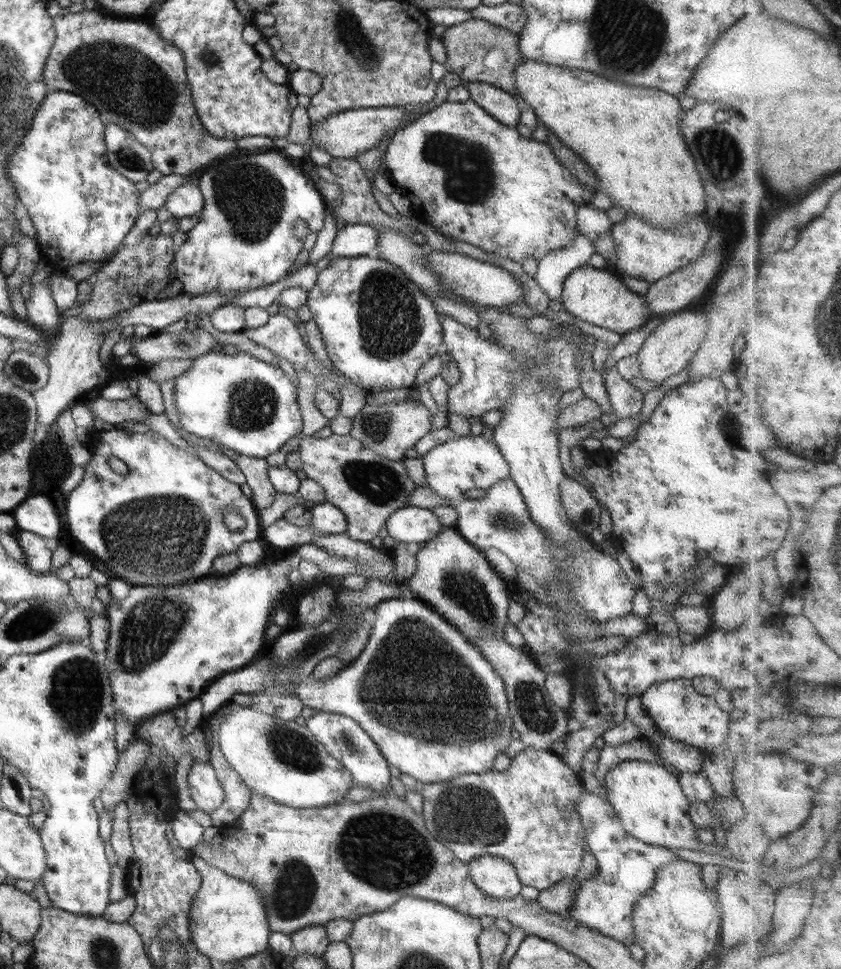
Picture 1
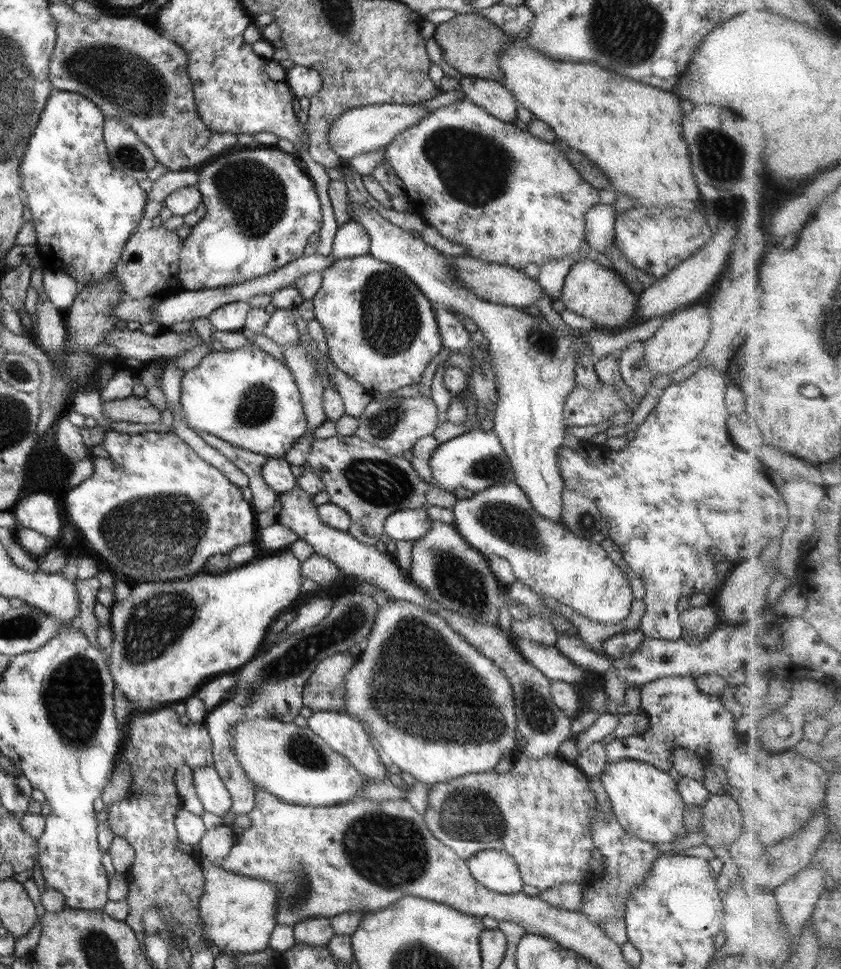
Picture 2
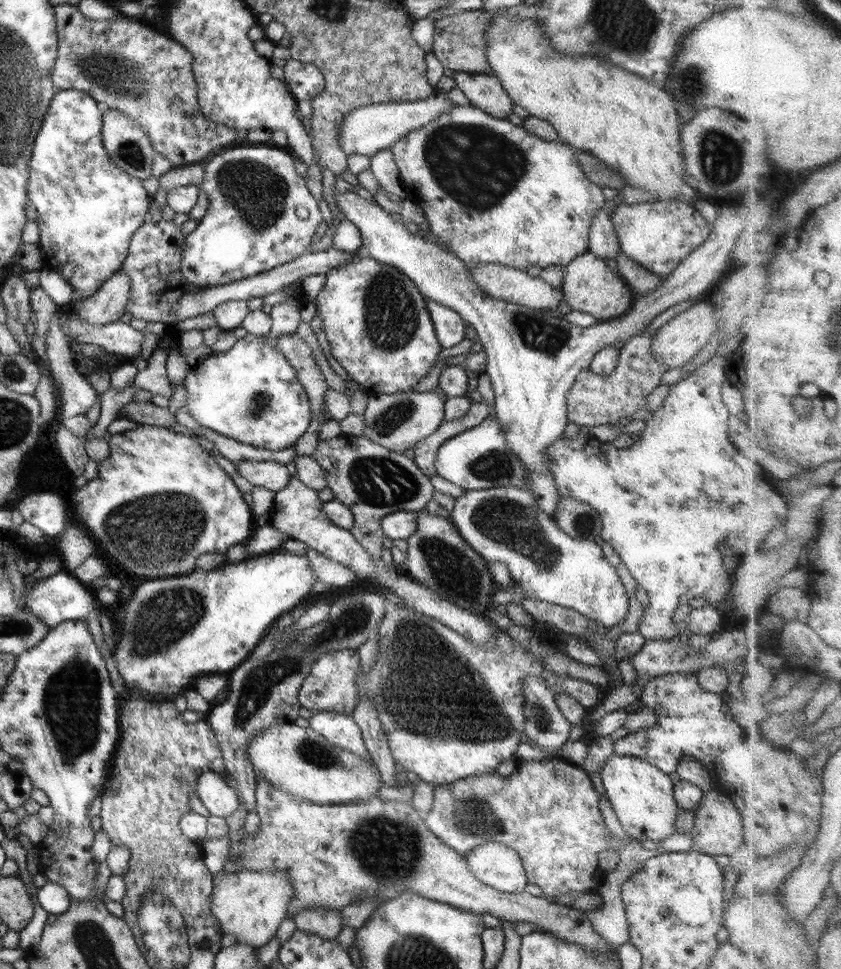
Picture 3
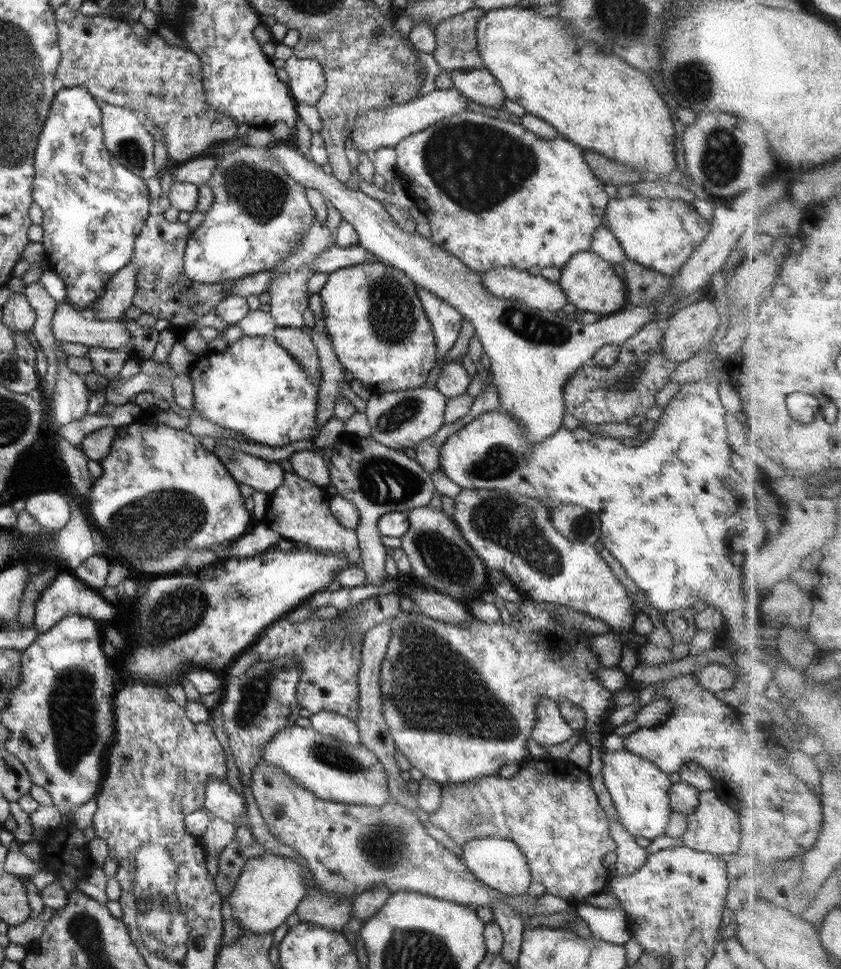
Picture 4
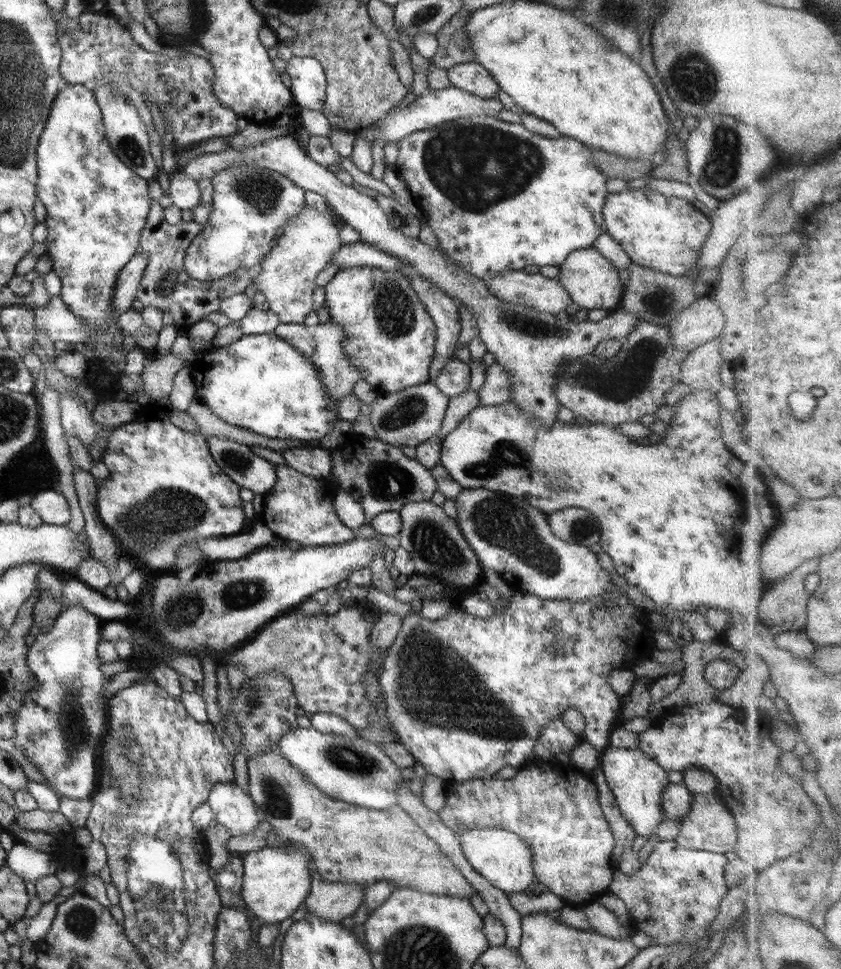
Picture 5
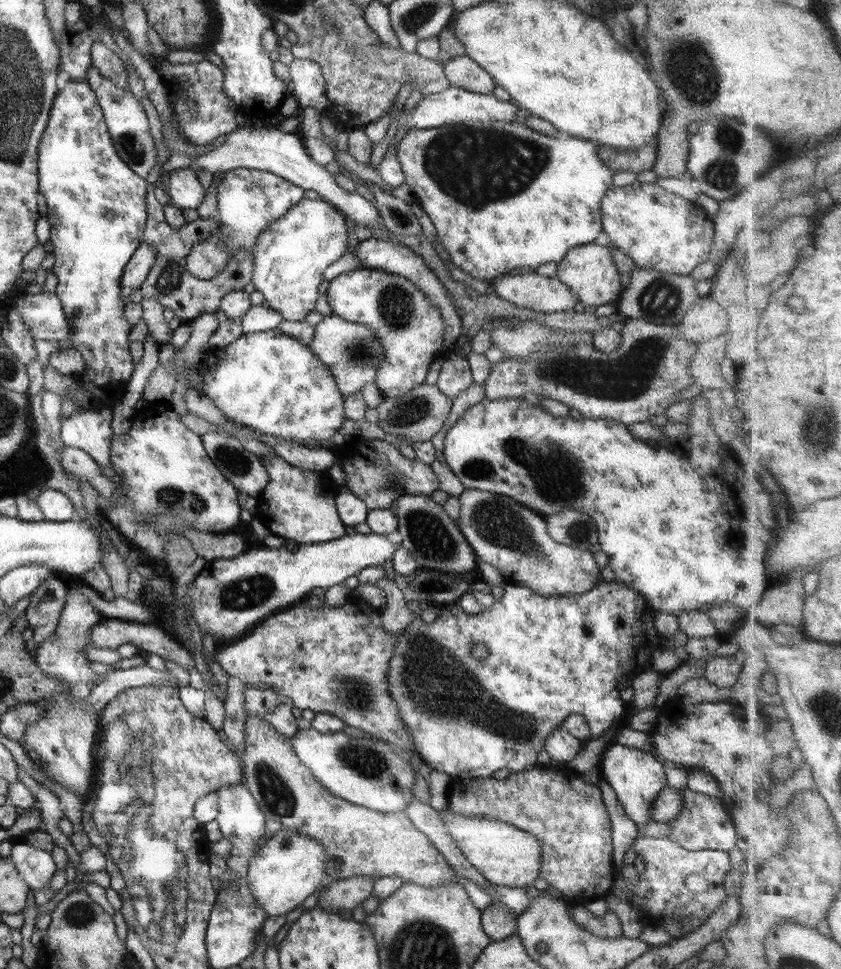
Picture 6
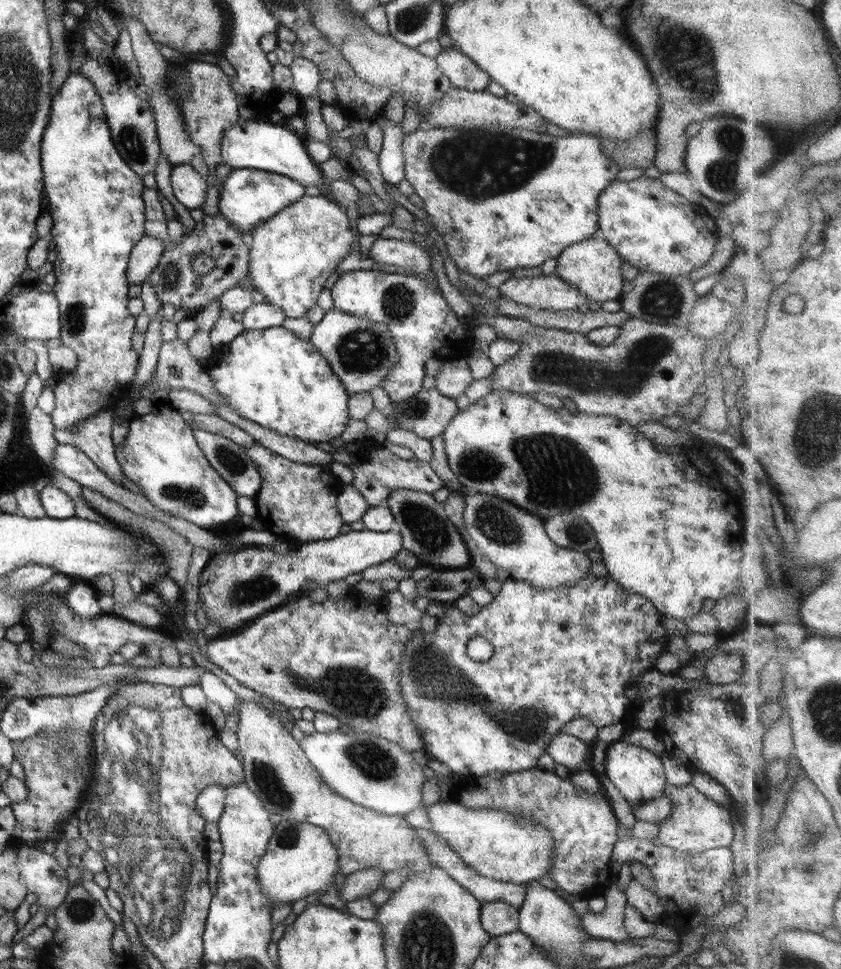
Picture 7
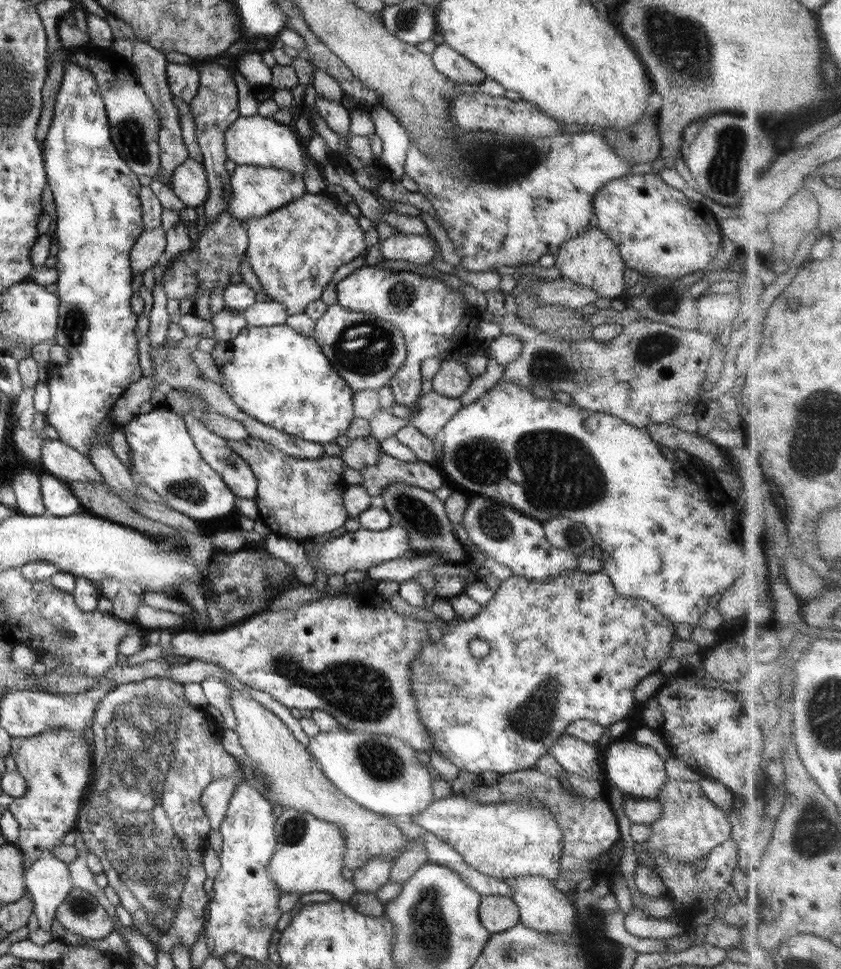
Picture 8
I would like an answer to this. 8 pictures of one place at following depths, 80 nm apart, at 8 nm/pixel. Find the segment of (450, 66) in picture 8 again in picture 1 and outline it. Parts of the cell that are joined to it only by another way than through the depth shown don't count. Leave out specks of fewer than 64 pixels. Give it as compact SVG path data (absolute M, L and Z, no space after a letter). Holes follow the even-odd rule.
M469 81L466 88L470 93L470 99L485 108L488 114L496 117L496 120L511 127L519 124L520 100L511 92L480 81Z

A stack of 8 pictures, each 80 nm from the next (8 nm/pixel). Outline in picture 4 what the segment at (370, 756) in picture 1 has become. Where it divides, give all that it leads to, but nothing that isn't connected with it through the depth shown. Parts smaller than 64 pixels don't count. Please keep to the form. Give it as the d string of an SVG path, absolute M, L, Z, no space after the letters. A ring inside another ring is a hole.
M322 711L312 714L309 719L312 723L311 727L320 734L353 745L360 743L357 724L345 716L335 712Z

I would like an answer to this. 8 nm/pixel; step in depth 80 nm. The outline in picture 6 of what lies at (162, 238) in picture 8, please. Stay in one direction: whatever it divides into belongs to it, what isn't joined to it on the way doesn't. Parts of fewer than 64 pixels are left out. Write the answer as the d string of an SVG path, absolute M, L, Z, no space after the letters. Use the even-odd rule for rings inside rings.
M146 241L140 243L122 274L120 293L124 304L131 301L130 294L142 287L155 260L156 249Z

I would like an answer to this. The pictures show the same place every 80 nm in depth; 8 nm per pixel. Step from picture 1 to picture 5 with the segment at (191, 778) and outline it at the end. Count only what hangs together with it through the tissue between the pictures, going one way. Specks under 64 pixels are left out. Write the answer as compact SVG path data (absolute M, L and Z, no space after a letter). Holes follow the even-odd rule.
M235 783L215 784L206 803L216 813L218 824L225 826L231 836L251 834L261 821L252 797Z

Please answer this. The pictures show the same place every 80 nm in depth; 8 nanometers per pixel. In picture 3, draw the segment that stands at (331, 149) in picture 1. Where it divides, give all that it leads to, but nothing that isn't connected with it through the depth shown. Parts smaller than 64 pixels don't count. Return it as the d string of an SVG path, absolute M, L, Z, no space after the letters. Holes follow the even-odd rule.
M437 89L430 96L414 102L362 106L345 116L338 134L338 144L346 156L362 154L362 156L372 157L379 151L390 149L409 132L436 120L437 116L448 112L453 106L455 104L448 99L447 92Z

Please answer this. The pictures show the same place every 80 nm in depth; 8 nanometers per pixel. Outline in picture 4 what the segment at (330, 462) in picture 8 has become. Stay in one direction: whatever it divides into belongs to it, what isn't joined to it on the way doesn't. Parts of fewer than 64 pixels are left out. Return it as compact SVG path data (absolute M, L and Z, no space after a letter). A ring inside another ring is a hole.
M285 471L284 482L268 494L268 508L261 521L282 538L306 544L310 549L325 553L336 553L348 557L351 564L361 566L361 554L355 530L346 528L333 515L330 508L331 495L326 488L298 476L294 471Z

